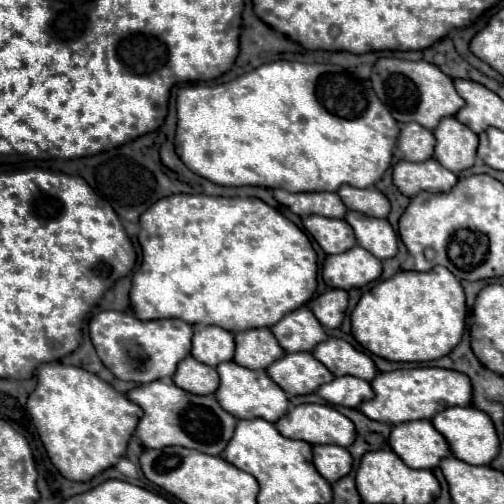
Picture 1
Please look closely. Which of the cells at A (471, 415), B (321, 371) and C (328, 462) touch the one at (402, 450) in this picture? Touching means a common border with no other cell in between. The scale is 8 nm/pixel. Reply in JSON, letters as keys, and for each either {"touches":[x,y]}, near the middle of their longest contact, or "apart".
{"A":{"touches":[441,435]},"B":"apart","C":"apart"}

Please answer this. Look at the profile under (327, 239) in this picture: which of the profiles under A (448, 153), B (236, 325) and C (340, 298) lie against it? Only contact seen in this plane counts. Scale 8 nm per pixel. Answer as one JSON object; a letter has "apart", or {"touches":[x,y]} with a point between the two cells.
{"A":"apart","B":{"touches":[308,234]},"C":"apart"}

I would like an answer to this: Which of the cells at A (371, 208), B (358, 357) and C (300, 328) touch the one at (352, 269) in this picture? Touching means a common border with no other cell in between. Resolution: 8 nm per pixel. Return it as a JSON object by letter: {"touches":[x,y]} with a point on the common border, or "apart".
{"A":"apart","B":"apart","C":"apart"}

